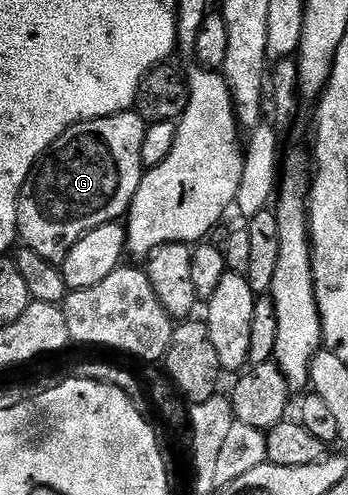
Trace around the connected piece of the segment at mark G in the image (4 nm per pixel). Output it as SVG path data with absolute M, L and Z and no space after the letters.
M126 112L110 118L80 122L63 132L61 139L41 159L33 177L21 191L21 199L17 205L17 232L28 250L39 252L39 256L43 256L43 260L48 262L63 263L71 248L75 248L75 244L79 244L79 240L83 240L87 232L128 215L129 206L141 183L141 157L146 125L140 113Z

